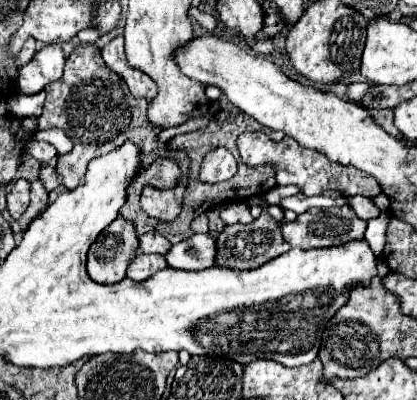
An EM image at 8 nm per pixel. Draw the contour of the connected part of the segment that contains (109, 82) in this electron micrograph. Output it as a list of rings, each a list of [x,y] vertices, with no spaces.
[[[92,43],[76,45],[70,57],[66,59],[66,71],[62,79],[50,83],[50,87],[46,87],[46,95],[48,97],[44,103],[44,111],[38,117],[38,129],[60,127],[74,143],[74,149],[70,153],[58,155],[58,165],[56,165],[56,171],[62,177],[62,185],[66,189],[74,189],[80,183],[90,159],[104,155],[106,151],[112,151],[126,141],[132,141],[142,147],[142,159],[144,159],[142,163],[146,163],[146,167],[152,165],[154,159],[158,157],[168,157],[178,163],[182,172],[178,187],[174,187],[172,191],[158,191],[152,187],[145,187],[140,199],[142,210],[150,217],[162,221],[174,221],[180,215],[187,187],[190,159],[184,152],[169,151],[166,143],[158,143],[158,133],[162,131],[162,127],[148,121],[146,111],[150,101],[130,95],[124,79],[106,67],[100,49],[96,45]]]

